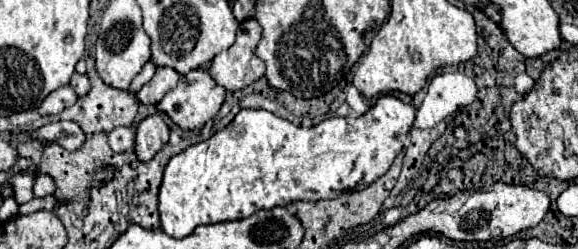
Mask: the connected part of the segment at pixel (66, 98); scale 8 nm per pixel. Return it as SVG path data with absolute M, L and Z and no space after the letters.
M67 84L67 86L61 88L61 92L51 92L51 94L43 100L43 104L37 108L37 112L39 112L41 116L57 114L57 112L61 112L61 110L73 106L73 104L77 102L77 98L79 98L79 96L75 94L73 86Z

